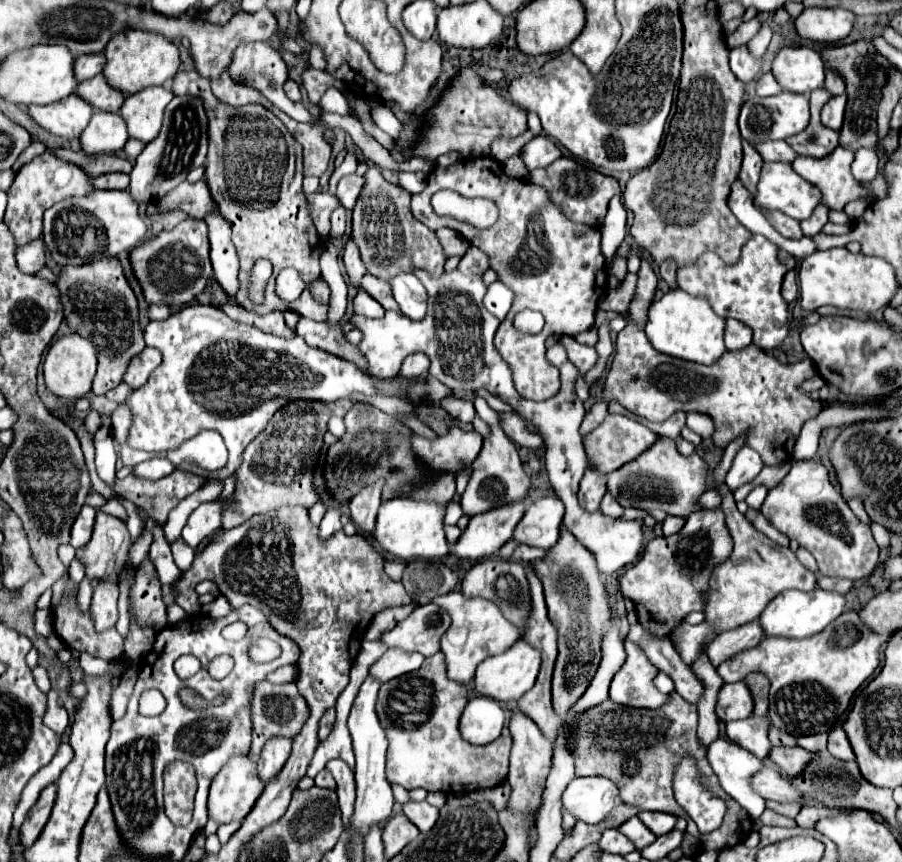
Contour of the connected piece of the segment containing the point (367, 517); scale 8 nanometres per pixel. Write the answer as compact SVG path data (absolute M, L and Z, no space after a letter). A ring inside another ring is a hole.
M377 480L375 484L365 486L365 490L361 490L359 494L355 494L349 502L349 512L351 512L351 520L361 528L361 530L373 530L375 528L375 520L377 520L377 512L381 506L381 490L383 490L385 480Z

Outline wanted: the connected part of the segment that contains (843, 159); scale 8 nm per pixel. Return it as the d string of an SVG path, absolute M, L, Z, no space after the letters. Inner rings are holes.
M837 146L825 158L799 156L797 162L793 162L791 166L799 176L821 190L823 202L829 206L829 210L843 210L849 200L855 200L859 196L867 196L869 202L873 200L871 192L861 188L853 178L851 164L853 152Z

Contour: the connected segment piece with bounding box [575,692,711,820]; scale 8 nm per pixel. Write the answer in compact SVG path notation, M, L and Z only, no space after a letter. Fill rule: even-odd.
M677 692L669 694L667 702L655 710L617 706L607 700L585 714L585 722L581 722L575 774L605 776L617 784L623 802L641 810L669 812L687 820L687 814L677 806L671 788L673 762L677 762L685 750L697 760L703 760L705 774L709 774L711 764L707 760L707 746L697 738L697 708L689 706Z

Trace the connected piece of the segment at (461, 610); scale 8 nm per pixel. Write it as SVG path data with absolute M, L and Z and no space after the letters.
M453 590L441 598L435 598L439 606L445 606L451 616L451 626L441 638L441 650L445 654L445 664L449 678L457 682L469 682L475 676L475 668L489 656L505 652L519 638L519 628L511 624L497 606L485 598L467 598L461 590Z

